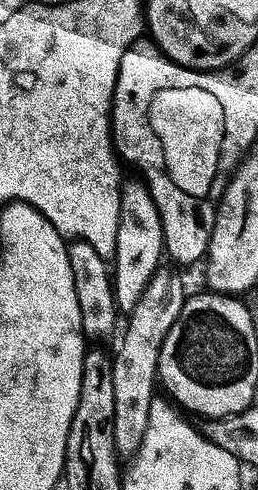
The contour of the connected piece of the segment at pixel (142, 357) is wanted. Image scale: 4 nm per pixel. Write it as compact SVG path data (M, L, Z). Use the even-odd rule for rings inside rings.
M161 267L152 277L137 307L128 316L129 325L125 337L112 358L113 389L116 394L114 443L120 456L137 455L147 438L151 403L157 397L161 349L164 347L165 337L177 323L177 318L181 317L188 298L189 291L186 291L180 275L167 267Z

